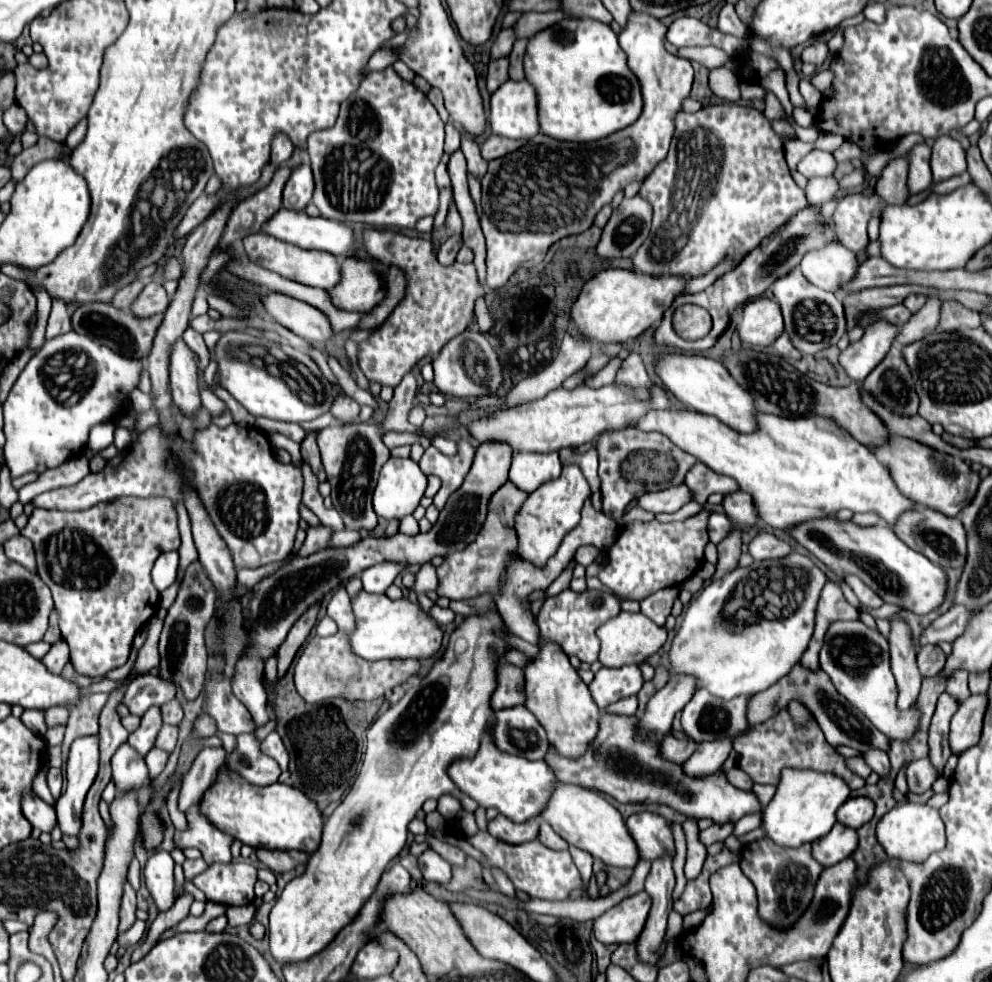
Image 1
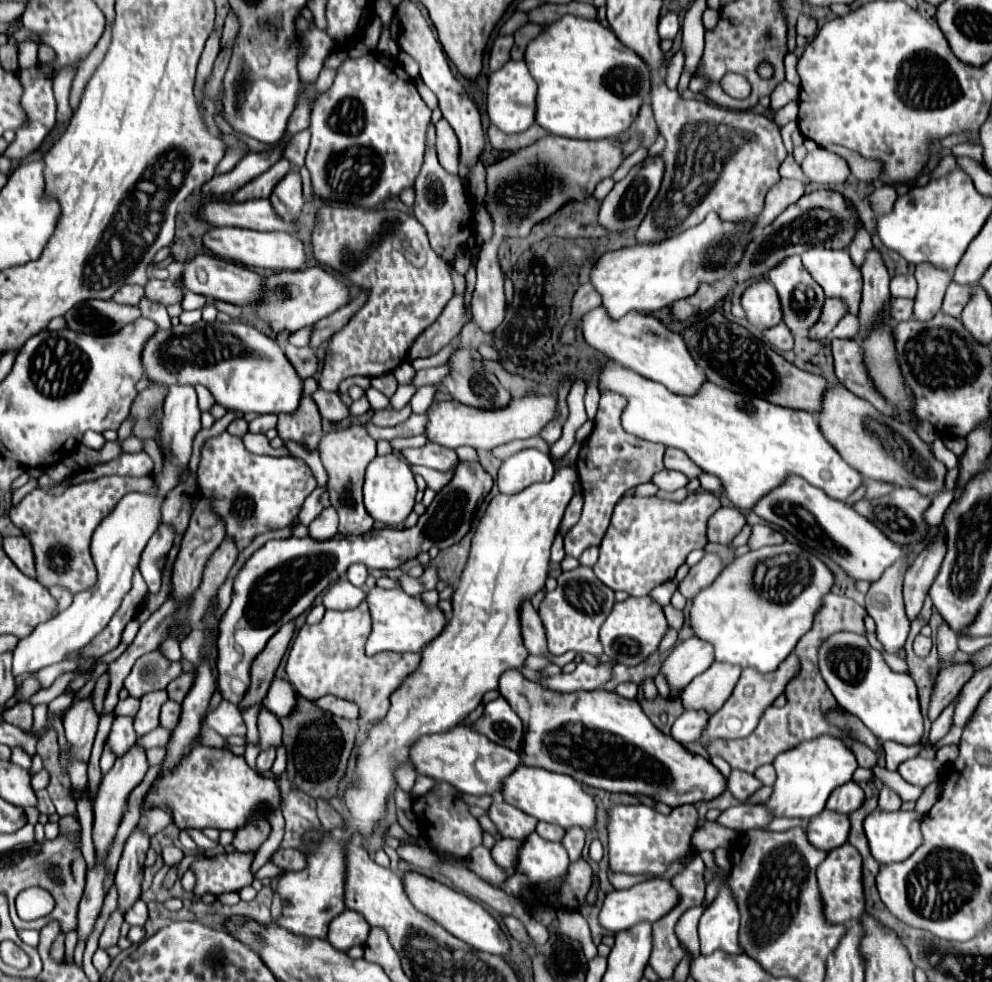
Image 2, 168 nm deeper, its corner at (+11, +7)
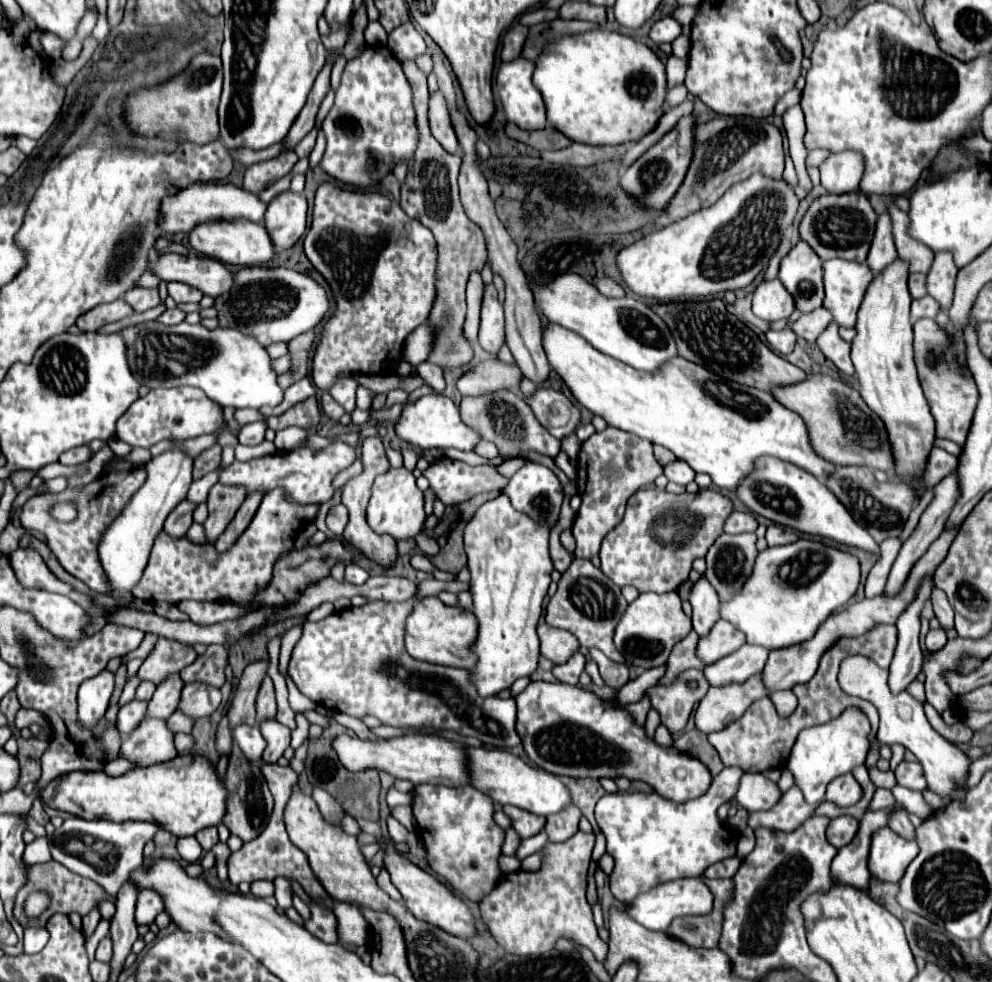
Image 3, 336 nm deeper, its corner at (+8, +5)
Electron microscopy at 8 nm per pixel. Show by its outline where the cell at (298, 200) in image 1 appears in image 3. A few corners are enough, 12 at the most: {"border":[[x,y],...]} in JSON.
{"border":[[276,196],[264,228],[276,252],[306,232],[306,198]]}

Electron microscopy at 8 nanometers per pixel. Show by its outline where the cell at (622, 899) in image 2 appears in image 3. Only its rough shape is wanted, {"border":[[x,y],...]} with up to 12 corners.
{"border":[[702,878],[644,892],[628,914],[648,930],[712,912]]}

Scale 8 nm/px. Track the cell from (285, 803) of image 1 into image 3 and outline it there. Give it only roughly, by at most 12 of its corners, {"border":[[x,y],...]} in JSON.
{"border":[[194,754],[116,778],[68,772],[40,790],[86,820],[176,836],[218,826],[226,788]]}

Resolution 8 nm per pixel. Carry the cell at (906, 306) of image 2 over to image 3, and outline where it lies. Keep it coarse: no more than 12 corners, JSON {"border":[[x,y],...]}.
{"border":[[932,296],[912,300],[912,320],[936,318],[940,304]]}

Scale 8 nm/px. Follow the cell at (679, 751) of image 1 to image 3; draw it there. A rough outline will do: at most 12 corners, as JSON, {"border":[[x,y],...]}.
{"border":[[762,672],[712,686],[696,710],[704,734],[724,730],[768,696]]}

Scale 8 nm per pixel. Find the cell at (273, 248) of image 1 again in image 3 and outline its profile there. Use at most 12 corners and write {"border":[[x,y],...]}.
{"border":[[250,220],[196,224],[196,252],[232,266],[276,254],[266,228]]}

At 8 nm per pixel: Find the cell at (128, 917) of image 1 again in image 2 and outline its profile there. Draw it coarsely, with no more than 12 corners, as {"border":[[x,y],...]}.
{"border":[[117,910],[105,924],[99,948],[117,944],[123,914]]}

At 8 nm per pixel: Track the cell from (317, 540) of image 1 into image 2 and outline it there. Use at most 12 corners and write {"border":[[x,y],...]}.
{"border":[[325,508],[311,524],[313,540],[337,534],[337,512]]}

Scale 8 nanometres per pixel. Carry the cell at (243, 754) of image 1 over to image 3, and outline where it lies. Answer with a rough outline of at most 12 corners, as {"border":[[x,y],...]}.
{"border":[[262,720],[268,742],[262,758],[276,762],[290,746],[290,730],[280,722]]}

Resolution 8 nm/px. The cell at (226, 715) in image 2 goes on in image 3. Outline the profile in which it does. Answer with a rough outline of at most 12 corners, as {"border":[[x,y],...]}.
{"border":[[240,724],[234,742],[250,760],[260,760],[266,740],[258,726]]}

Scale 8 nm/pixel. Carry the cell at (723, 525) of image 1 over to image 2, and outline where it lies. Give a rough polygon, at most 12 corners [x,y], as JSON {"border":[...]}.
{"border":[[719,508],[707,520],[707,540],[729,544],[745,526],[737,508]]}

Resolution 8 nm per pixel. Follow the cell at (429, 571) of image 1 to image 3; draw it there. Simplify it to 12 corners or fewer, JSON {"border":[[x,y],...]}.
{"border":[[426,534],[416,536],[418,548],[434,556],[438,554],[438,542]]}

